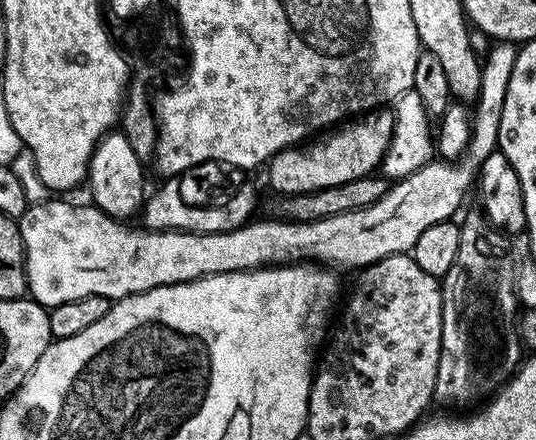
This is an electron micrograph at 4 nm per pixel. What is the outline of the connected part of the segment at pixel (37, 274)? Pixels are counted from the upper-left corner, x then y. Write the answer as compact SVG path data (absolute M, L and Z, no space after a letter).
M495 41L492 49L488 51L487 57L482 58L481 64L481 91L479 97L473 102L473 120L471 123L471 142L467 145L467 150L458 157L458 159L449 162L442 159L432 159L428 161L425 167L421 167L413 175L396 180L394 184L388 188L387 194L373 203L369 207L361 207L357 211L345 211L341 215L333 215L329 219L317 219L316 221L288 221L286 219L271 219L275 221L257 221L251 219L246 225L240 226L237 230L231 230L228 233L182 233L176 229L148 229L146 227L138 227L139 229L130 229L130 224L124 223L122 220L111 217L108 213L103 213L96 209L94 204L87 205L70 205L69 202L63 201L67 199L55 199L59 201L39 201L28 204L27 210L23 212L22 217L18 218L19 234L23 240L23 263L27 266L27 287L30 296L44 307L52 305L60 305L61 303L69 303L73 299L85 299L89 295L101 295L102 297L110 297L118 299L128 297L134 293L144 293L153 287L165 287L166 285L176 285L177 283L185 283L186 281L196 281L198 277L208 277L209 275L217 275L218 273L236 273L237 271L245 271L246 269L262 269L264 267L274 267L277 265L289 265L292 263L318 263L323 267L334 267L339 269L351 269L356 265L356 270L362 271L367 266L377 263L381 259L385 259L389 255L397 255L398 253L410 254L415 248L417 239L421 239L421 235L428 227L433 227L433 223L441 223L442 221L452 220L464 208L463 200L467 197L467 192L472 192L473 182L478 178L479 168L485 159L489 159L489 155L496 152L499 144L499 128L501 127L501 111L505 107L505 91L509 91L509 75L513 75L513 63L517 63L517 55L519 49L510 41Z

